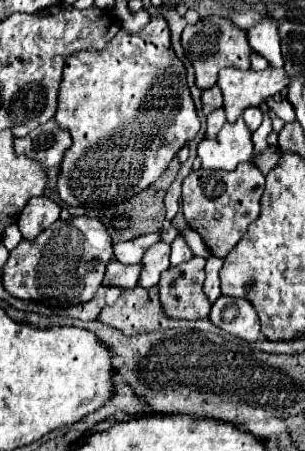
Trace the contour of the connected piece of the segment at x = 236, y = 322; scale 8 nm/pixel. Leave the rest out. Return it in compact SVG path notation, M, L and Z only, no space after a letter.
M221 295L213 303L209 319L213 321L213 325L221 327L223 331L239 339L245 339L245 341L259 339L259 333L261 333L259 317L257 317L257 311L251 307L251 303L247 303L247 299Z

